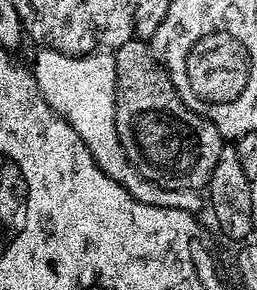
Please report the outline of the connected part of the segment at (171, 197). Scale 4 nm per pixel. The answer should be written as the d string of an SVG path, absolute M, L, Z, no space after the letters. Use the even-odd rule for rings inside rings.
M43 47L37 48L35 51L37 52L36 65L33 64L31 70L44 101L52 108L53 113L63 117L70 123L70 127L74 127L74 131L78 131L78 135L86 143L86 147L90 147L90 155L94 159L94 163L102 172L110 175L110 179L114 179L114 183L126 187L126 191L130 191L130 195L134 195L134 199L138 199L138 203L150 203L154 207L174 207L187 213L196 213L199 210L201 194L197 190L162 187L143 177L138 171L138 167L126 155L126 151L118 139L118 127L116 126L116 59L111 52L97 51L82 57L67 57L65 53Z

